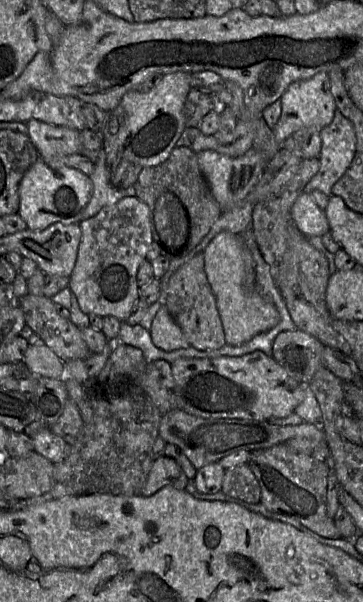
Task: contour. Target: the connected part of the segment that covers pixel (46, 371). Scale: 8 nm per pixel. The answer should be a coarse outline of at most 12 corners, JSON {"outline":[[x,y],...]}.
{"outline":[[29,344],[23,363],[35,374],[65,377],[64,362],[46,344]]}

